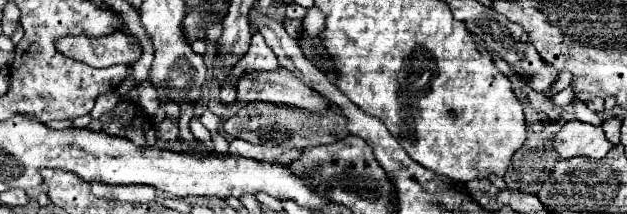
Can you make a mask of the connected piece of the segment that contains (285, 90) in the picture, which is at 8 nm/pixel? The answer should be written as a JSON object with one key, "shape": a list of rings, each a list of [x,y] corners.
{"shape":[[[279,67],[277,71],[251,71],[241,75],[237,83],[239,101],[267,101],[293,105],[297,109],[323,113],[327,111],[327,101],[319,97],[317,91],[303,85],[301,79],[291,75],[291,71]]]}

